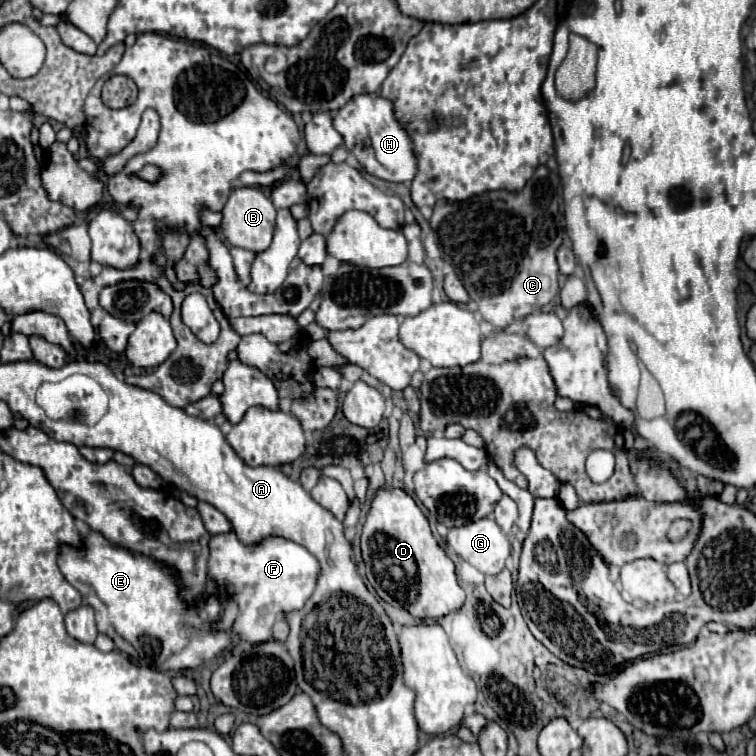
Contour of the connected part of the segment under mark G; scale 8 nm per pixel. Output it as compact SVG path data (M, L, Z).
M480 519L448 531L448 545L484 575L496 575L504 569L512 545L494 519Z

